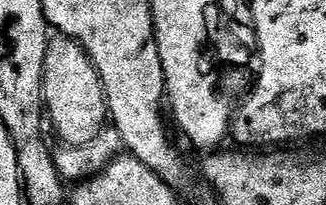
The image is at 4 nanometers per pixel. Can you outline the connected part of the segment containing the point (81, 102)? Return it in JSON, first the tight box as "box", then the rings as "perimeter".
{"box":[42,35,108,146],"perimeter":[[[55,35],[47,43],[46,57],[42,67],[42,98],[44,112],[54,123],[59,141],[72,146],[84,146],[95,143],[103,135],[102,127],[107,127],[108,113],[106,95],[102,93],[102,83],[98,71],[88,54],[74,40],[67,36]]]}

